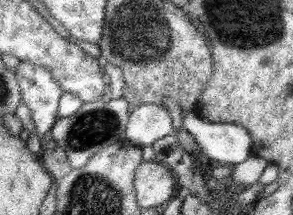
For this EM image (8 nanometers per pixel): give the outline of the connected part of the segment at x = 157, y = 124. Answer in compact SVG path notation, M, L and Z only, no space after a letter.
M142 104L128 114L123 140L131 146L142 148L171 132L170 115L163 106Z

